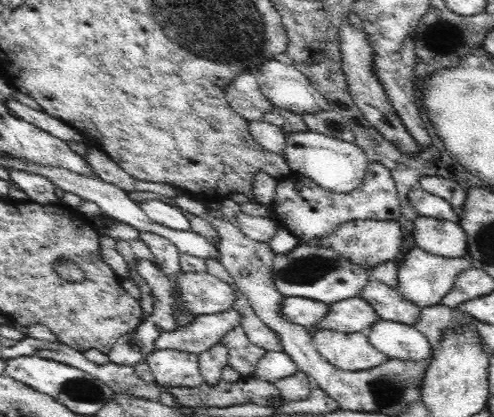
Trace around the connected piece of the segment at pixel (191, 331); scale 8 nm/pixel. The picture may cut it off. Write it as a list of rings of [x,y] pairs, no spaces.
[[[233,307],[215,314],[197,315],[190,325],[161,333],[154,343],[154,350],[169,349],[201,354],[218,344],[222,335],[236,327],[241,319],[240,312]]]

